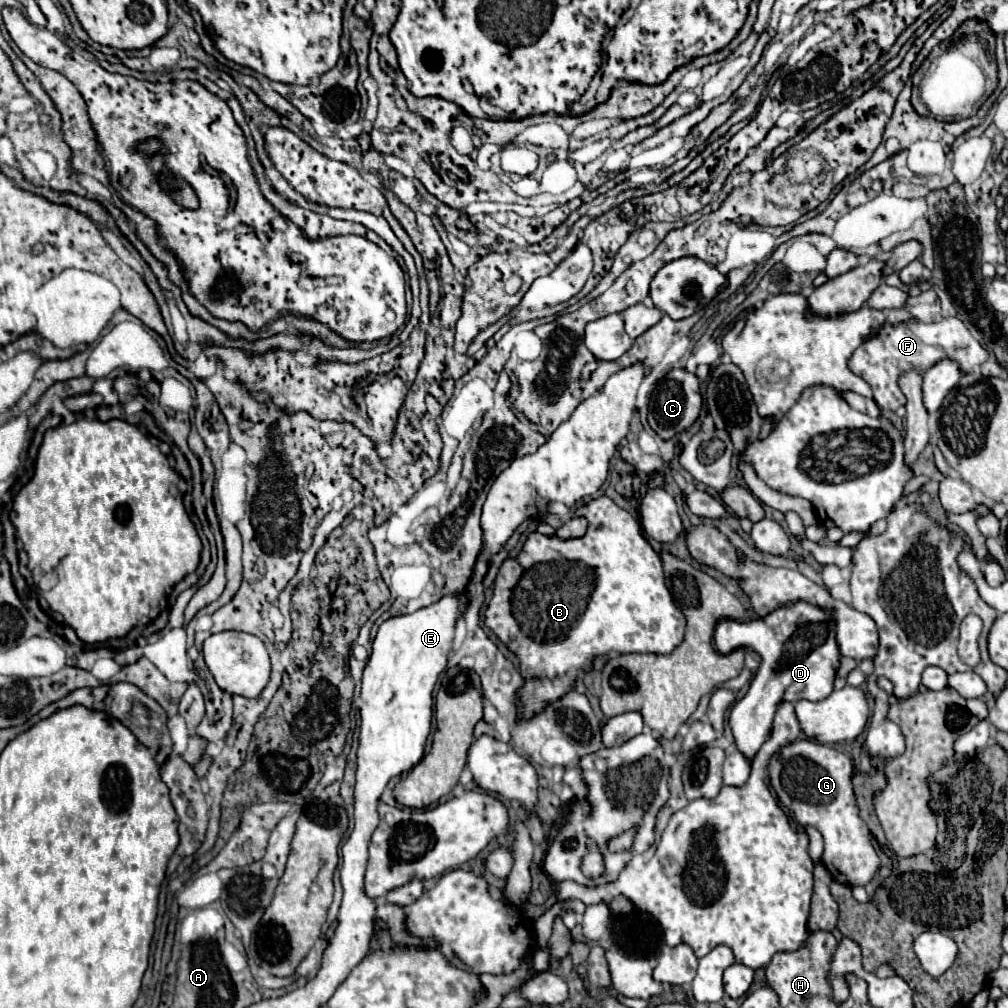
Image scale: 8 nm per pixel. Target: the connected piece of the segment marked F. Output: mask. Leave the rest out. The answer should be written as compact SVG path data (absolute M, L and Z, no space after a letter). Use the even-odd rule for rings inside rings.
M942 318L940 322L930 322L930 324L906 322L896 328L884 324L884 328L874 338L866 340L860 348L854 350L854 354L848 360L848 366L854 374L858 374L872 386L874 402L880 406L880 410L894 412L906 404L906 398L898 388L898 376L910 368L918 368L924 372L942 358L956 360L960 364L962 374L968 374L972 368L988 360L988 350L980 346L980 342L970 334L970 330L958 318Z

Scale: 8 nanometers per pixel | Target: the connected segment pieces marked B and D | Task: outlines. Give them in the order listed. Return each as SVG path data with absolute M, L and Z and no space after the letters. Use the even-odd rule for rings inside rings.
M600 496L588 504L582 506L582 514L586 516L588 520L588 530L582 538L568 538L568 540L562 540L558 536L544 536L540 532L532 532L520 554L516 558L506 558L498 570L498 576L496 576L496 582L494 582L494 594L492 594L492 600L488 602L488 608L484 612L484 624L500 638L500 642L504 642L508 646L508 650L512 650L516 654L516 658L520 660L518 664L518 672L520 676L524 678L524 684L522 688L516 692L516 712L518 712L518 720L528 720L528 718L534 718L536 714L544 712L546 706L550 706L552 702L560 700L562 696L566 696L568 692L574 690L574 684L576 684L576 678L578 678L578 672L588 672L592 670L592 662L596 656L602 656L602 654L630 654L630 652L654 652L654 654L670 654L674 648L678 648L684 640L684 628L686 628L686 618L684 614L672 606L672 594L670 590L666 588L666 582L664 582L664 572L662 572L662 566L660 566L660 556L652 550L652 546L648 546L648 542L644 540L644 536L640 534L638 530L638 524L632 524L632 516L630 512L626 512L624 508L616 506L614 502L610 502L608 496Z
M794 602L790 608L778 608L752 622L720 620L714 632L714 646L721 654L729 654L737 648L752 648L762 656L746 696L734 704L728 720L738 750L750 760L770 738L776 706L782 700L824 700L834 688L836 668L840 666L834 620L828 610L820 610L808 602Z

